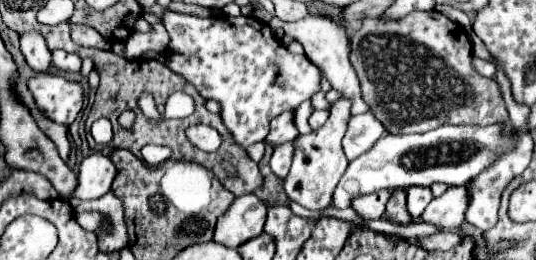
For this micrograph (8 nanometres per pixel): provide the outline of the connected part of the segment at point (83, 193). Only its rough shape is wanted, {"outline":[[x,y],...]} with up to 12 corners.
{"outline":[[103,153],[79,165],[75,193],[65,201],[97,199],[111,191],[117,169]]}

